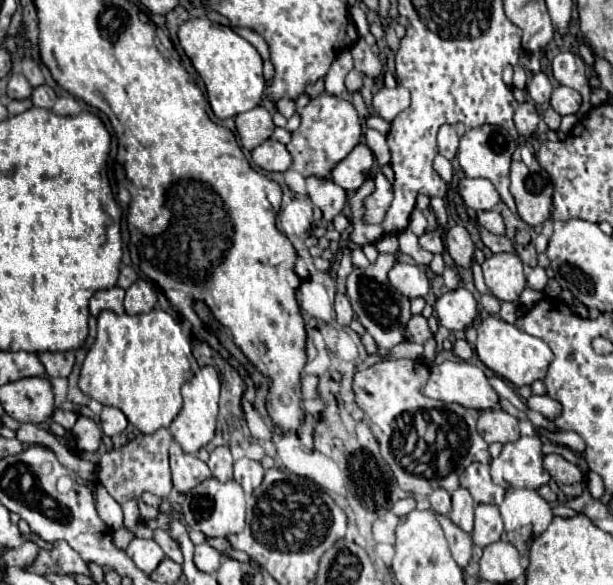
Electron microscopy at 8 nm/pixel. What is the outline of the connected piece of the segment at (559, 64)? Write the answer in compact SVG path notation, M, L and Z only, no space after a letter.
M558 53L552 61L552 71L554 71L554 79L560 85L572 87L582 95L581 109L576 114L579 120L582 119L580 116L586 116L590 111L589 108L592 108L591 88L582 57L576 53Z

